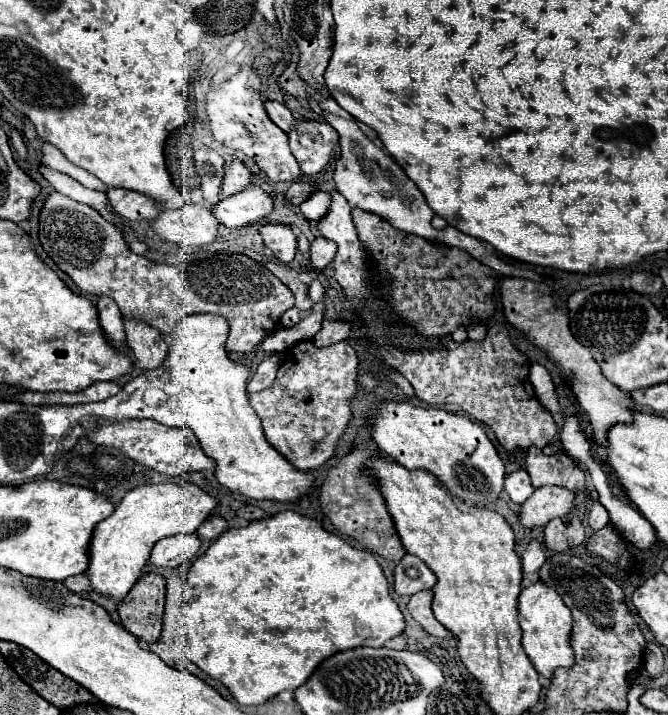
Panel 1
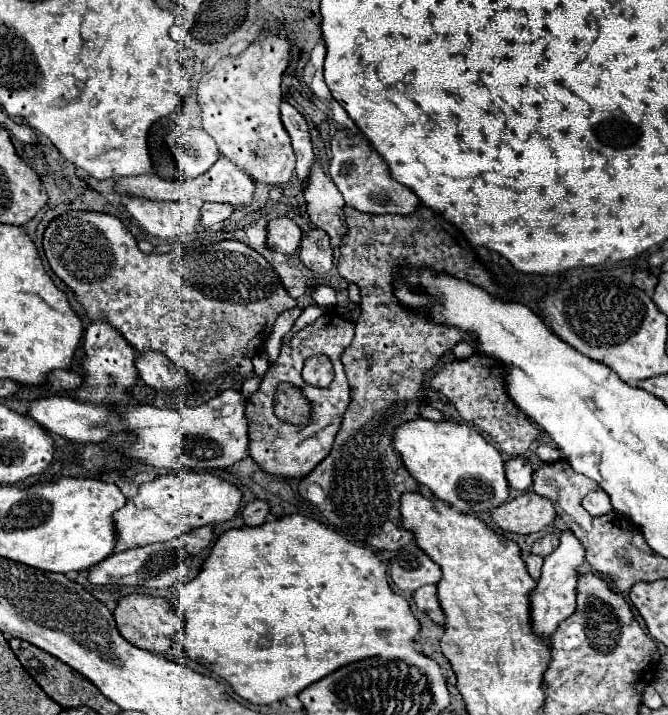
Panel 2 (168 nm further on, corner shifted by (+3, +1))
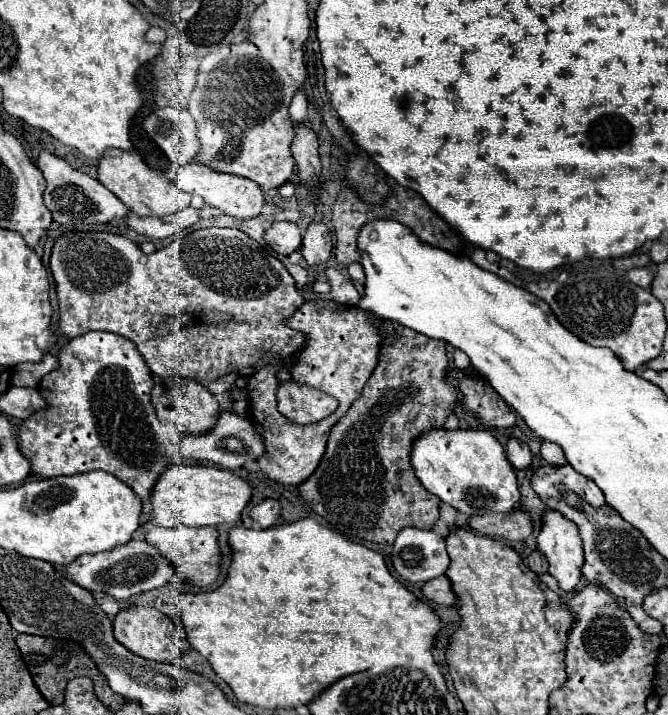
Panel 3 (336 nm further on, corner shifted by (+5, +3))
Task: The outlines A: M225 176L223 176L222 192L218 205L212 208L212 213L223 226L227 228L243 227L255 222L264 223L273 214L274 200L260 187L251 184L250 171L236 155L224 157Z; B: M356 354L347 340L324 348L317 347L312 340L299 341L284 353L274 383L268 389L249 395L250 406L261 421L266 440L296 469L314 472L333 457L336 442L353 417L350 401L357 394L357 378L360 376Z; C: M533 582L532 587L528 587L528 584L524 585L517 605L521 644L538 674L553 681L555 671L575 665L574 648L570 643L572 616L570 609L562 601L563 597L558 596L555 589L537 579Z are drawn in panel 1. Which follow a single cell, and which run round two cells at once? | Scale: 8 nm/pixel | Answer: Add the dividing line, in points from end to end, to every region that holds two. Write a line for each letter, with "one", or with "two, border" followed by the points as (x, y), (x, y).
A: two, border (251, 184), (248, 184), (241, 191), (225, 196), (222, 199)
B: one
C: one

